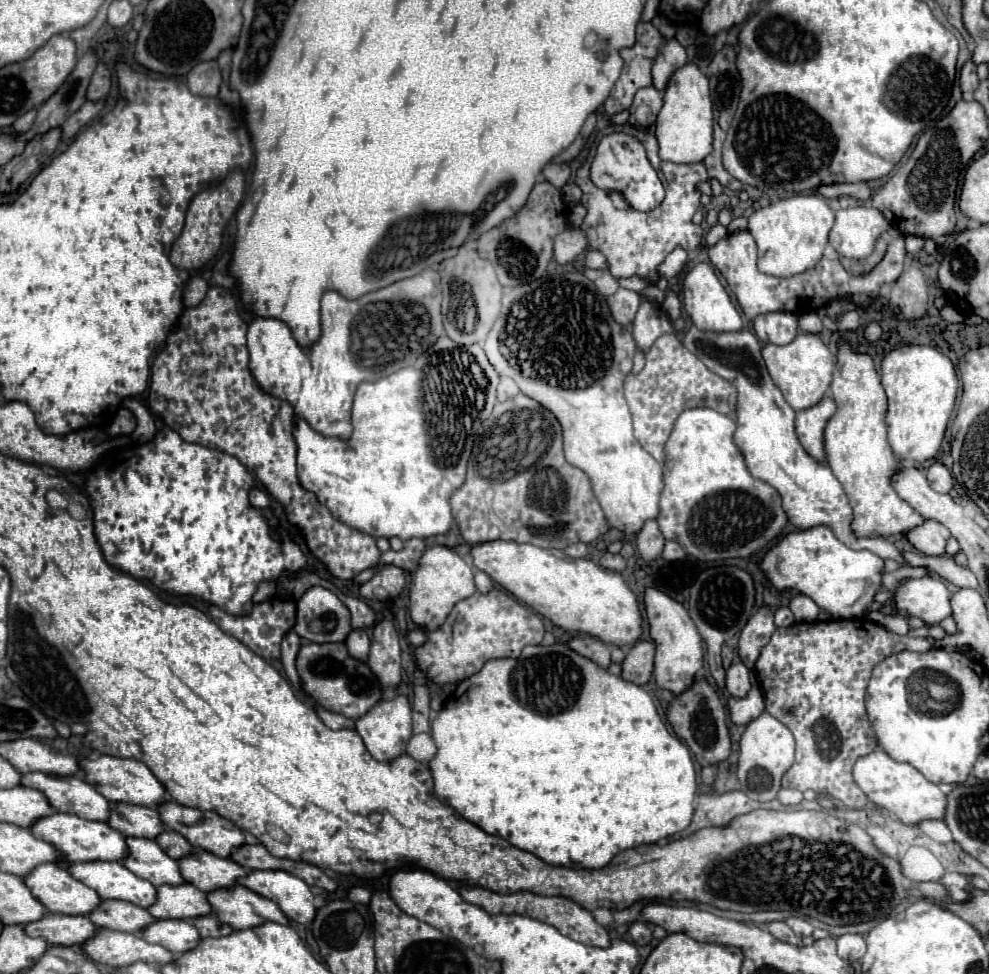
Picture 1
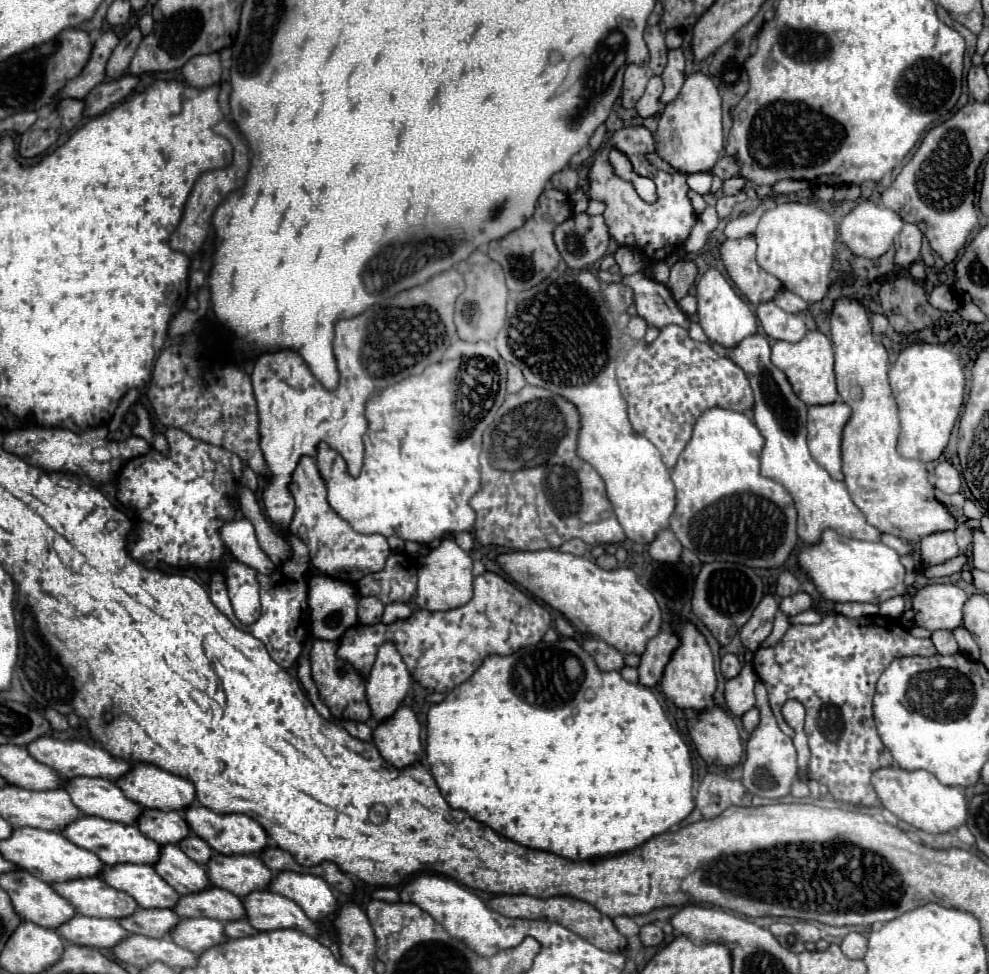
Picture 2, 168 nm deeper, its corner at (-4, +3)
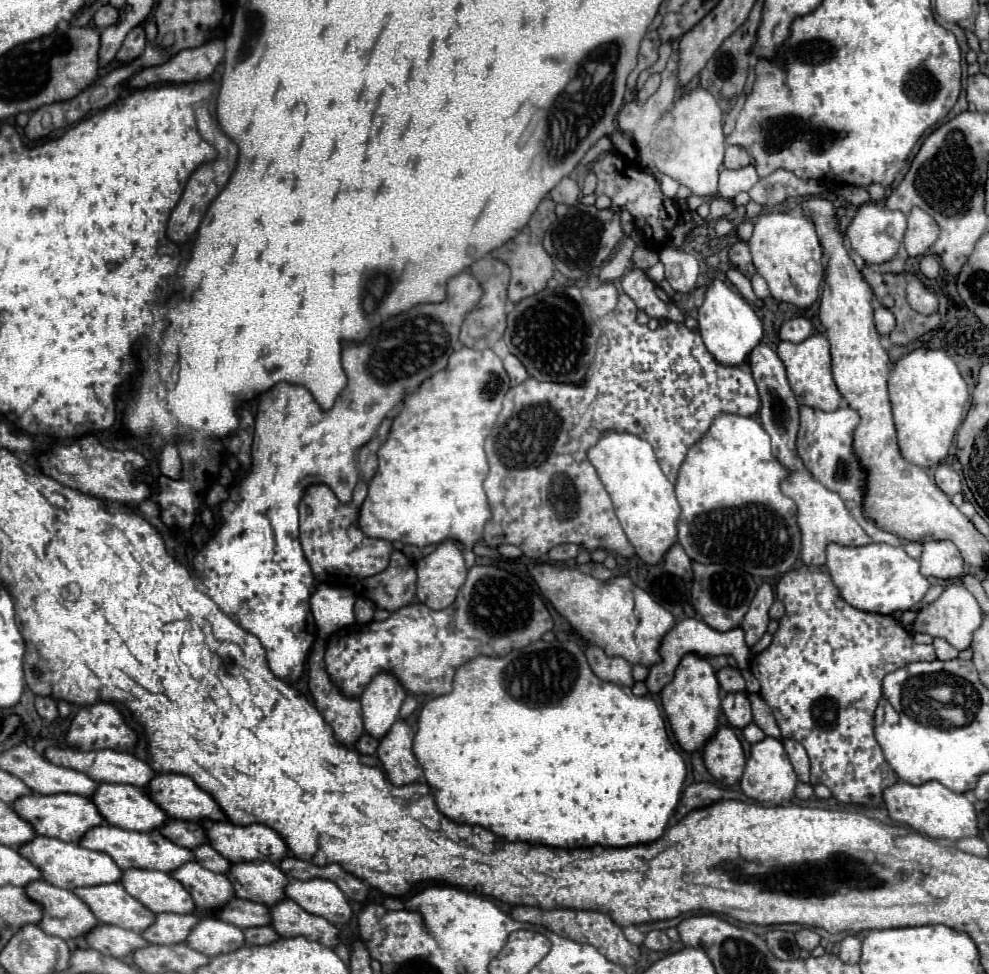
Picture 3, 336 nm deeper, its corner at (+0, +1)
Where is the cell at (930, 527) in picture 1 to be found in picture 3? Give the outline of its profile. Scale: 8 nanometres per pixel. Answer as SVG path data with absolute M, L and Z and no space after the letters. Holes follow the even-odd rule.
M950 540L924 542L920 556L920 574L926 578L952 580L964 574L964 560Z

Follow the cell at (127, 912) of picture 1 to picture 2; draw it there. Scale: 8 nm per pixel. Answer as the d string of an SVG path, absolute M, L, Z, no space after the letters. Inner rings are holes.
M138 908L132 916L122 918L120 924L132 932L142 934L150 938L164 938L170 934L170 930L182 920L174 910L144 910Z

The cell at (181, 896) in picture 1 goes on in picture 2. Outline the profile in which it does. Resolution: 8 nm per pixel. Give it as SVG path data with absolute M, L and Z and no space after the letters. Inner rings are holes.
M208 888L196 894L186 894L176 904L174 912L180 914L182 918L208 916L222 922L226 920L234 922L234 920L246 918L246 908L244 908L242 898L222 888Z

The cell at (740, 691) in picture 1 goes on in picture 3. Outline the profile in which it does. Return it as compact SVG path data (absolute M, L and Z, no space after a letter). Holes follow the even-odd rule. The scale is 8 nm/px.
M730 692L722 698L722 710L728 722L736 728L744 728L752 722L752 708L748 700L748 692Z

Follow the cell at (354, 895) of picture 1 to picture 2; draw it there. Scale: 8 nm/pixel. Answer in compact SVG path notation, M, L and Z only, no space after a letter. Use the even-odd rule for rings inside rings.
M378 888L378 890L372 894L372 898L384 900L384 902L398 902L398 900L400 900L400 896L398 896L398 892L396 892L394 888Z

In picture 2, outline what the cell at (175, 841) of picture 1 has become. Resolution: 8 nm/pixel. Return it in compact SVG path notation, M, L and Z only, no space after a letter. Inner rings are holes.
M190 834L188 838L184 838L180 844L180 850L188 856L188 858L192 858L194 862L198 862L198 864L206 864L210 858L212 858L212 848L200 838L200 836L196 836L196 834Z

